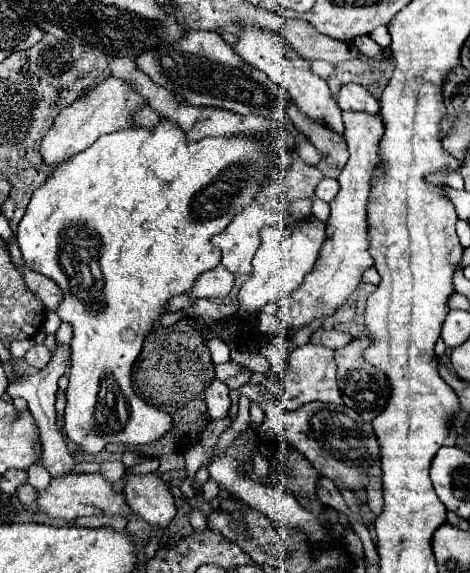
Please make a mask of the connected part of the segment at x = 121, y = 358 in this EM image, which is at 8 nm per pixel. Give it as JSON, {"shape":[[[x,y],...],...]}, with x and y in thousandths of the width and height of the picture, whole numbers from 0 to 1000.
{"shape":[[[343,211],[326,229],[317,229],[317,225],[300,225],[300,222],[287,222],[287,225],[262,225],[262,229],[245,229],[245,232],[228,232],[228,236],[215,236],[194,257],[185,257],[181,264],[172,264],[172,267],[164,267],[155,277],[147,277],[147,281],[138,281],[130,291],[121,291],[117,295],[117,302],[113,305],[104,305],[100,309],[100,316],[70,337],[70,344],[66,344],[66,354],[62,354],[62,361],[57,361],[57,368],[53,368],[53,379],[45,382],[45,389],[40,389],[40,403],[36,403],[36,424],[40,424],[40,435],[45,435],[45,445],[49,445],[49,455],[53,455],[53,462],[62,466],[62,469],[70,469],[70,473],[79,473],[79,476],[87,476],[87,480],[96,480],[96,483],[104,483],[104,487],[113,487],[126,501],[130,501],[130,508],[134,508],[134,525],[130,525],[130,532],[117,539],[117,546],[130,553],[130,560],[138,560],[138,564],[147,564],[151,571],[155,571],[155,595],[151,595],[151,640],[147,640],[147,679],[143,679],[143,710],[138,710],[138,742],[134,742],[134,749],[138,749],[138,756],[143,756],[143,763],[147,763],[147,770],[155,770],[172,787],[181,787],[181,791],[194,791],[194,794],[206,794],[206,791],[215,791],[219,784],[223,784],[223,777],[228,773],[262,773],[262,777],[309,777],[309,773],[321,773],[321,770],[330,770],[330,766],[338,766],[347,756],[355,756],[360,749],[364,749],[364,728],[355,724],[355,721],[347,721],[347,717],[338,717],[338,714],[330,714],[330,710],[321,710],[321,707],[309,707],[287,686],[283,686],[283,675],[279,675],[279,640],[283,640],[283,634],[287,634],[287,627],[291,627],[291,620],[300,616],[300,602],[304,602],[304,592],[338,567],[338,557],[343,557],[343,550],[351,550],[355,543],[351,543],[351,529],[360,529],[360,522],[364,518],[372,518],[372,515],[385,515],[385,511],[398,511],[406,501],[411,501],[411,494],[415,494],[415,487],[428,480],[428,476],[436,476],[436,473],[445,473],[445,469],[453,469],[453,466],[462,466],[466,462],[466,455],[470,455],[470,438],[462,438],[453,428],[449,428],[449,414],[453,410],[462,410],[462,407],[470,407],[487,389],[491,389],[491,382],[496,382],[496,375],[509,368],[509,365],[517,365],[526,354],[534,354],[538,351],[538,344],[543,344],[543,337],[555,330],[555,319],[564,319],[568,316],[568,302],[572,302],[572,295],[577,295],[577,264],[589,264],[589,260],[577,260],[577,250],[560,250],[560,257],[555,257],[555,250],[547,246],[547,243],[534,243],[534,239],[526,239],[526,243],[509,243],[509,239],[436,239],[436,243],[428,243],[428,246],[419,246],[419,250],[398,250],[394,246],[394,236],[385,236],[389,229],[377,222],[377,218],[368,218],[368,215],[360,215],[360,211]]]}

